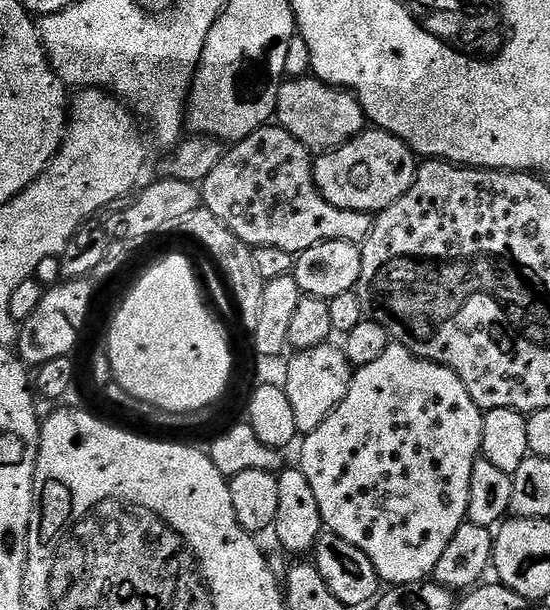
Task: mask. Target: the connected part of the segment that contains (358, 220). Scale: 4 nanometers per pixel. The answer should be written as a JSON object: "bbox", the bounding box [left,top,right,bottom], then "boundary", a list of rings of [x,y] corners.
{"bbox":[201,124,373,256],"boundary":[[[268,124],[252,132],[248,138],[242,138],[226,151],[213,172],[201,183],[203,206],[217,216],[252,248],[282,248],[298,256],[309,248],[329,240],[345,240],[362,244],[371,235],[373,218],[356,210],[342,210],[325,200],[315,186],[315,164],[312,151],[304,148],[300,142],[278,124]]]}

